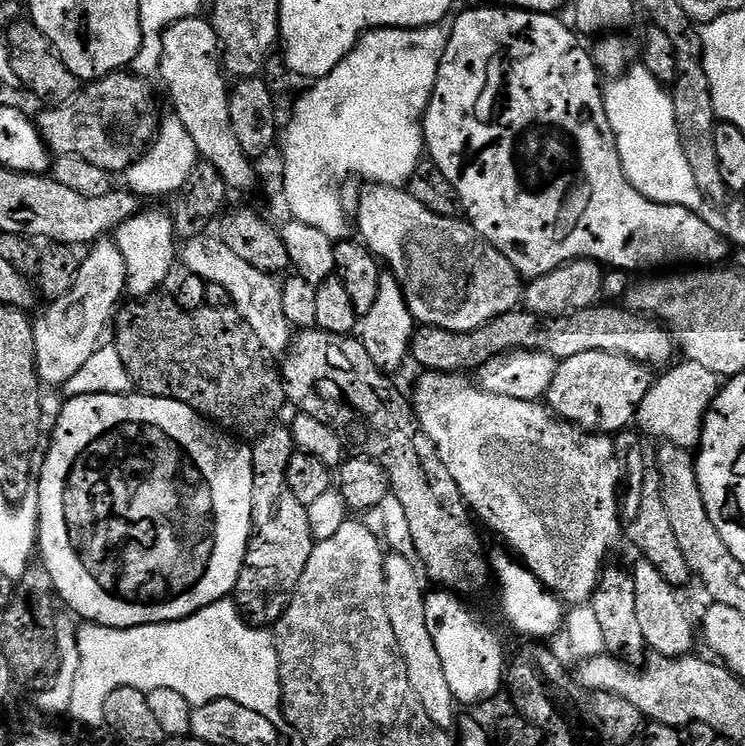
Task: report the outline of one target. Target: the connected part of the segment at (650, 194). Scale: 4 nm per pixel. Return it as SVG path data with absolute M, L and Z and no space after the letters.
M633 66L622 76L617 76L612 84L603 89L604 109L610 118L610 126L616 135L618 154L622 158L622 166L626 178L646 198L650 198L659 204L673 204L674 206L686 206L693 210L705 207L706 201L694 182L694 173L690 171L690 165L686 162L686 154L682 154L682 142L678 138L678 130L674 122L674 106L669 89L655 80L642 66Z

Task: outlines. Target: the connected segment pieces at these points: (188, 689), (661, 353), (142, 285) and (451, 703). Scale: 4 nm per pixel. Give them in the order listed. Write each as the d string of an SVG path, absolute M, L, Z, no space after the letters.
M225 598L214 602L210 606L206 606L202 611L195 612L193 616L187 616L185 620L175 620L169 624L147 624L146 626L138 626L137 628L104 628L100 624L81 623L77 631L77 646L79 653L78 674L74 679L74 690L71 691L70 706L67 712L69 717L73 717L80 724L85 724L88 728L101 727L104 724L104 703L106 698L110 698L110 694L114 694L114 690L119 688L133 688L139 692L153 692L159 688L166 690L175 690L177 694L182 694L182 698L186 698L186 702L190 702L193 706L209 704L215 700L229 700L230 702L238 702L238 706L246 706L246 710L254 710L254 714L262 714L278 729L285 727L284 710L280 702L280 663L278 662L278 650L276 649L276 637L267 627L257 626L249 622L242 615L236 606L235 599Z
M593 306L569 316L539 316L527 310L513 310L469 332L451 332L441 328L417 327L412 336L410 360L424 372L468 374L478 370L490 358L503 352L525 348L552 356L557 362L587 352L613 352L637 360L639 364L668 366L678 349L671 332L663 324L630 312L624 306Z
M152 208L142 210L134 218L130 218L121 228L117 228L114 239L118 250L122 250L122 258L126 262L128 275L127 295L132 298L151 296L168 280L172 267L178 264L178 237L172 224L171 215L167 211L159 212Z
M395 554L384 557L384 577L386 578L386 614L390 614L390 626L394 629L394 638L398 638L398 650L406 662L406 675L410 678L410 686L414 686L414 694L418 694L418 702L422 702L426 714L430 714L434 723L442 729L451 729L451 724L453 727L458 720L458 705L450 694L446 674L442 671L442 662L438 659L438 650L435 649L434 641L430 638L430 629L426 626L425 577L413 561Z

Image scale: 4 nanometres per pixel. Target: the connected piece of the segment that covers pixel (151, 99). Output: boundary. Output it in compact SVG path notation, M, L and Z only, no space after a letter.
M128 70L111 72L100 80L85 83L73 100L45 107L45 112L38 116L38 127L48 151L56 156L78 154L78 158L86 158L88 162L94 162L94 166L102 166L102 170L113 174L127 172L148 153L162 119L162 112L156 109L156 96L148 84L151 83L145 77Z

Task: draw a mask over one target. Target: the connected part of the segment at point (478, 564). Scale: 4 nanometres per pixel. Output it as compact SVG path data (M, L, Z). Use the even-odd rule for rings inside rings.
M319 330L301 331L293 339L290 351L283 357L282 375L284 394L291 407L293 404L303 415L329 424L338 434L345 449L377 460L384 467L391 495L396 496L398 502L402 502L406 522L410 525L410 535L414 537L416 554L427 579L436 583L433 585L443 586L453 594L482 591L488 584L488 576L490 580L490 564L487 559L483 560L484 548L480 545L479 534L476 533L477 525L470 515L464 495L458 490L458 482L450 478L450 470L446 470L442 458L438 458L434 442L430 442L427 434L420 429L411 399L407 395L403 396L388 381L391 379L374 364L362 340L355 335L343 336Z

